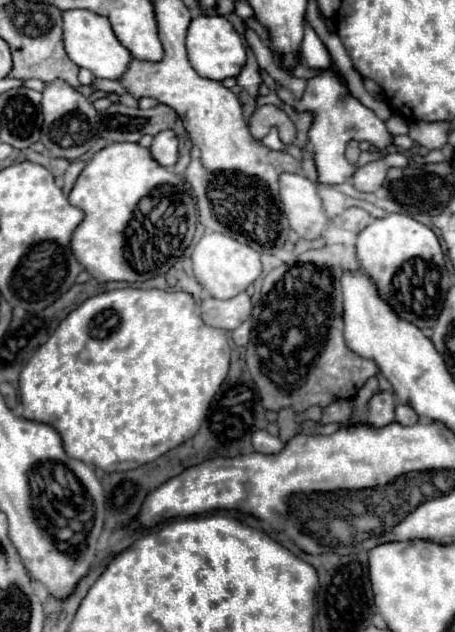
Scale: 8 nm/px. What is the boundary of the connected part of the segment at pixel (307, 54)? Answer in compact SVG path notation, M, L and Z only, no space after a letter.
M305 21L305 37L301 43L301 57L309 67L319 67L319 69L331 67L331 57L325 45L321 43L321 39L317 37L317 33L313 31L313 27L307 21Z

